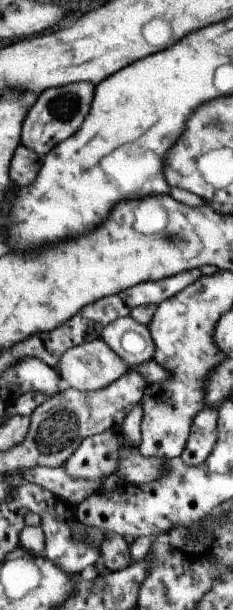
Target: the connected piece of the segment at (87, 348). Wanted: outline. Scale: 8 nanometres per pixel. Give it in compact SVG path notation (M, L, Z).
M100 337L66 350L57 365L67 387L81 392L99 390L131 370Z

